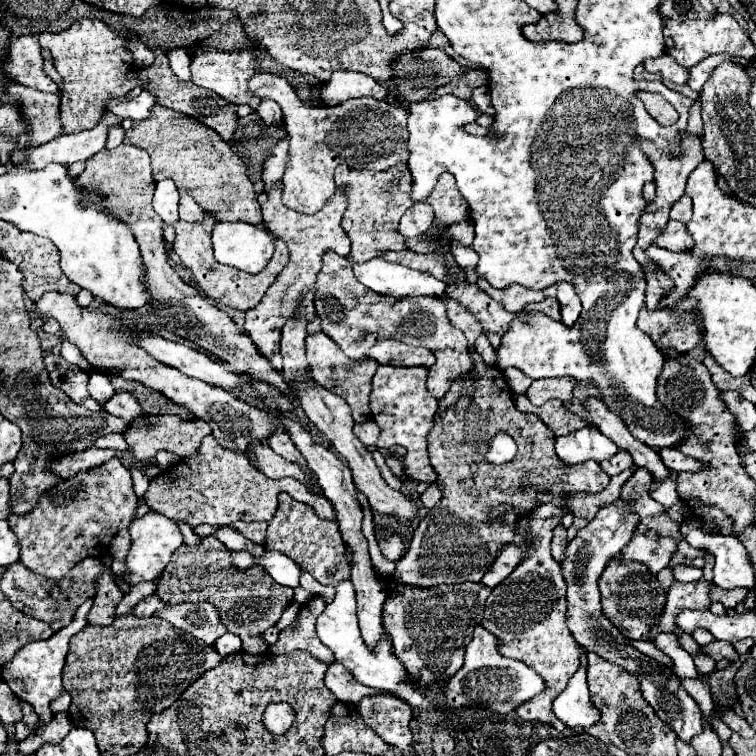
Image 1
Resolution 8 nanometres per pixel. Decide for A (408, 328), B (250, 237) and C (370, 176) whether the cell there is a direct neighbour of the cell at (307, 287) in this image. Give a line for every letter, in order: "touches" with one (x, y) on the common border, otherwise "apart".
A: touches (318, 274)
B: touches (269, 231)
C: touches (342, 218)

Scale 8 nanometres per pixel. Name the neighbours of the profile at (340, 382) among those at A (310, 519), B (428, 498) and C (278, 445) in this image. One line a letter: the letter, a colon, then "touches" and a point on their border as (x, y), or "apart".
A: apart
B: apart
C: apart

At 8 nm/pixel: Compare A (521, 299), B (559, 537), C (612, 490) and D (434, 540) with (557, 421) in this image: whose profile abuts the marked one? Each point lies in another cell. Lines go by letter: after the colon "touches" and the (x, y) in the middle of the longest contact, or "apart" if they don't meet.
A: apart
B: apart
C: apart
D: touches (535, 414)

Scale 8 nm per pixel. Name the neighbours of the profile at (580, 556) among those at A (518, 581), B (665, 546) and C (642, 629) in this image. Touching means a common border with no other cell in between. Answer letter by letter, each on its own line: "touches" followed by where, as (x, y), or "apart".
A: touches (566, 610)
B: touches (628, 542)
C: touches (601, 603)

